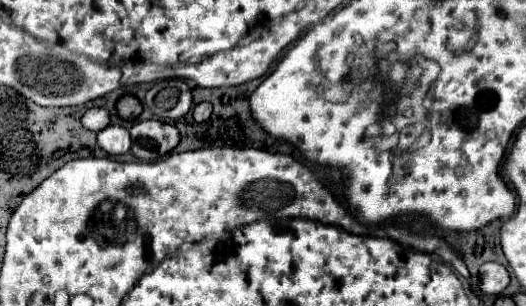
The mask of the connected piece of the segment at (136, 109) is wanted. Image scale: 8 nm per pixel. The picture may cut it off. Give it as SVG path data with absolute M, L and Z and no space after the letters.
M124 95L124 97L118 101L116 109L118 109L118 115L120 115L122 119L126 119L126 121L136 121L138 115L142 113L142 105L140 105L140 101L138 101L134 95Z

